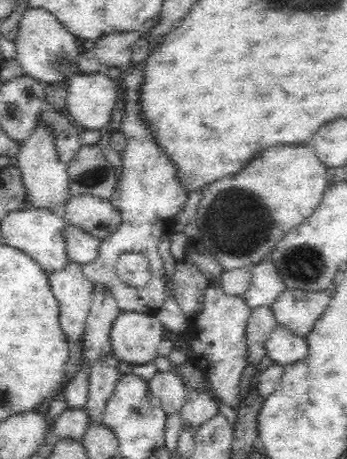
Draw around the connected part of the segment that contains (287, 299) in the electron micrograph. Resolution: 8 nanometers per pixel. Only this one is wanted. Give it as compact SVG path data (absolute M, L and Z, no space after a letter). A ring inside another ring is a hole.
M284 289L279 298L268 307L277 324L305 336L317 316L329 303L329 299L331 299L330 292L301 292L295 289Z

